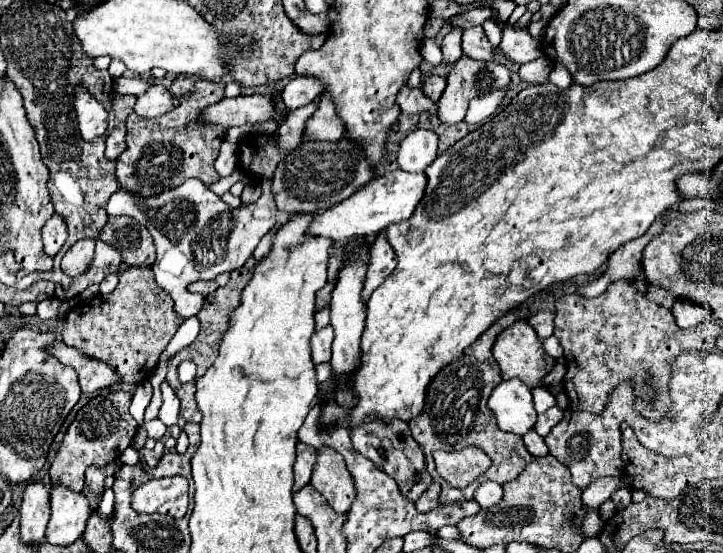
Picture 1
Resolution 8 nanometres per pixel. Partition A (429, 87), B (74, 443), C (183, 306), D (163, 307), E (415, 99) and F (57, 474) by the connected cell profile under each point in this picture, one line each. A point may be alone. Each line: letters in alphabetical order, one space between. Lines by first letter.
A
B F
C
D
E

